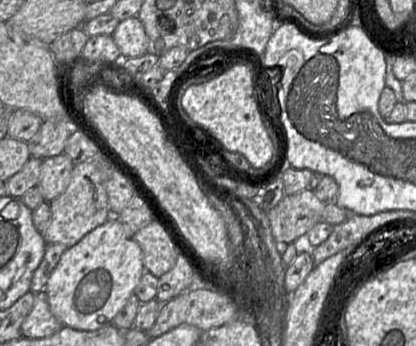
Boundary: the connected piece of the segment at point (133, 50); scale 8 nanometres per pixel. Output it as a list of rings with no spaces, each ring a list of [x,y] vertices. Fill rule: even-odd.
[[[137,16],[120,21],[112,37],[122,59],[139,57],[147,53],[148,38]]]

